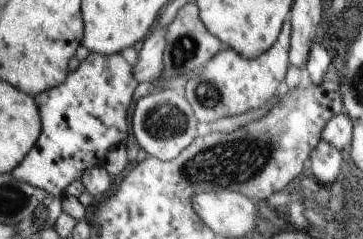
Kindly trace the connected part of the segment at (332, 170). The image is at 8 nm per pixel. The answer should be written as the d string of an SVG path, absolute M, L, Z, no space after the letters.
M320 139L311 152L309 161L311 161L311 171L319 181L333 183L337 179L341 167L339 163L343 161L343 157L333 144Z

